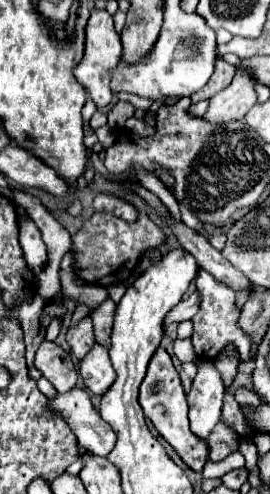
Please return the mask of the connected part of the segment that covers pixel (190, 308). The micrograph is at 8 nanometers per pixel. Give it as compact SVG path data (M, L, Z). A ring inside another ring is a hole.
M192 294L190 298L186 298L186 300L182 300L180 304L176 304L176 306L166 314L166 318L164 318L164 328L168 328L172 322L190 320L190 318L196 314L198 304L200 304L198 294Z

